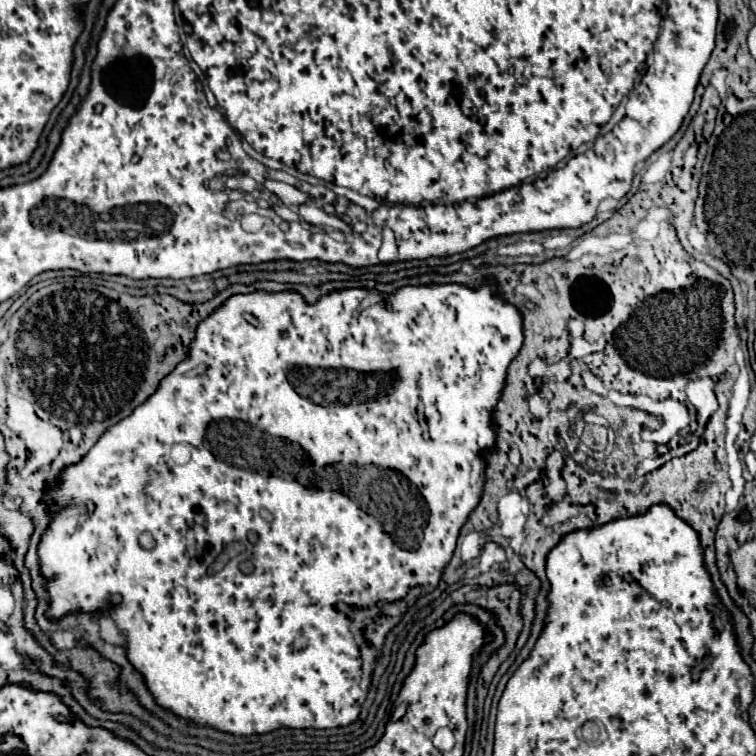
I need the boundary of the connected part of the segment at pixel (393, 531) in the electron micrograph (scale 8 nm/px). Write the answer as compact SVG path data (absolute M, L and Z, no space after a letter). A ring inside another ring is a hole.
M482 280L480 288L470 288L464 284L426 284L402 286L392 294L382 294L368 288L332 290L314 304L304 302L304 298L292 290L254 290L250 294L230 296L212 314L208 314L200 326L196 326L196 338L192 340L192 346L188 346L188 358L184 358L184 362L180 362L180 366L176 366L176 370L160 382L156 394L152 394L148 402L142 402L128 418L124 418L124 422L110 426L80 462L62 468L54 486L46 484L42 494L46 510L50 512L52 508L60 508L52 514L48 532L38 546L40 574L46 580L46 592L50 596L46 618L60 620L62 616L78 612L104 614L106 618L112 618L116 628L126 638L128 662L138 674L144 676L146 688L154 696L156 704L196 726L210 726L234 736L252 736L268 734L278 728L328 730L352 724L366 700L366 694L358 686L362 676L362 654L348 628L350 620L342 616L334 604L358 604L362 610L368 610L380 602L400 602L408 594L410 586L404 580L404 574L412 574L412 586L428 586L428 592L438 586L442 570L454 554L460 528L480 504L484 480L472 480L472 464L482 460L482 466L486 468L484 458L496 450L496 422L492 422L492 410L496 410L496 402L500 400L508 364L520 352L522 342L524 330L520 310L506 302L496 282L490 280ZM202 364L206 364L206 370L192 376L192 370ZM416 378L420 378L422 392L416 392ZM238 422L242 422L244 428L240 436L232 432L230 440L226 428L228 424ZM218 424L224 440L216 440ZM200 440L208 454L200 454ZM172 444L186 444L190 453L184 448L174 447L170 455ZM368 466L376 466L378 472L368 472ZM412 496L420 496L430 514L424 514L424 506L420 506L420 502L410 502L408 498ZM262 508L270 512L268 520L262 518ZM248 530L260 534L258 544L248 542ZM143 532L154 534L156 546L152 550L140 548L138 536ZM234 540L240 540L246 546L246 552L240 558L250 560L252 572L244 572L242 566L214 566L226 544Z

